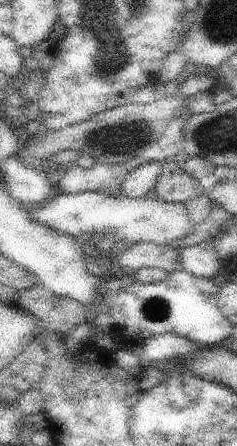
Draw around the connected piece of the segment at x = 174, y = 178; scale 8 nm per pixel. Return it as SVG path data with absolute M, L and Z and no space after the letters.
M178 162L162 164L156 187L153 190L160 199L172 203L183 203L201 196L204 188L199 179L193 178Z

